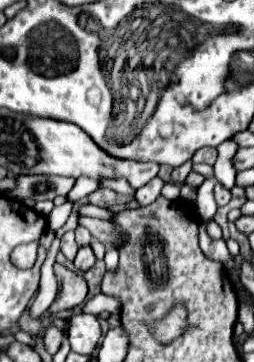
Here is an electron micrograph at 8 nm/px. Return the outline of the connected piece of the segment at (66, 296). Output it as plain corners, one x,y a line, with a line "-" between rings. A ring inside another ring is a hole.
54,263
54,275
58,279
58,295
56,295
56,301
48,309
50,315
56,315
64,309
78,307
86,299
86,293
88,293
84,277
76,275
74,271
68,271
64,265

